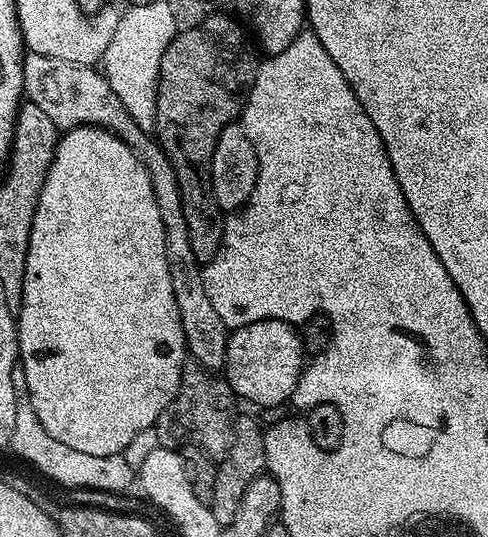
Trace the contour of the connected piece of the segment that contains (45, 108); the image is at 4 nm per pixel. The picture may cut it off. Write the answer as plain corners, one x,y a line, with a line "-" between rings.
26,53
23,60
23,86
24,97
34,102
51,119
51,124
57,126
58,131
74,130
80,126
101,126
112,134
118,134
139,156
151,176
155,202
159,204
159,216
163,216
167,272
171,272
171,292
175,292
175,304
179,304
179,320
183,324
188,357
208,370
224,371
231,330
223,324
220,310
207,297
202,263
197,261
195,252
191,252
185,201
181,198
177,169
173,167
172,160
156,140
131,118
100,69
80,66
71,60
55,60
55,56

